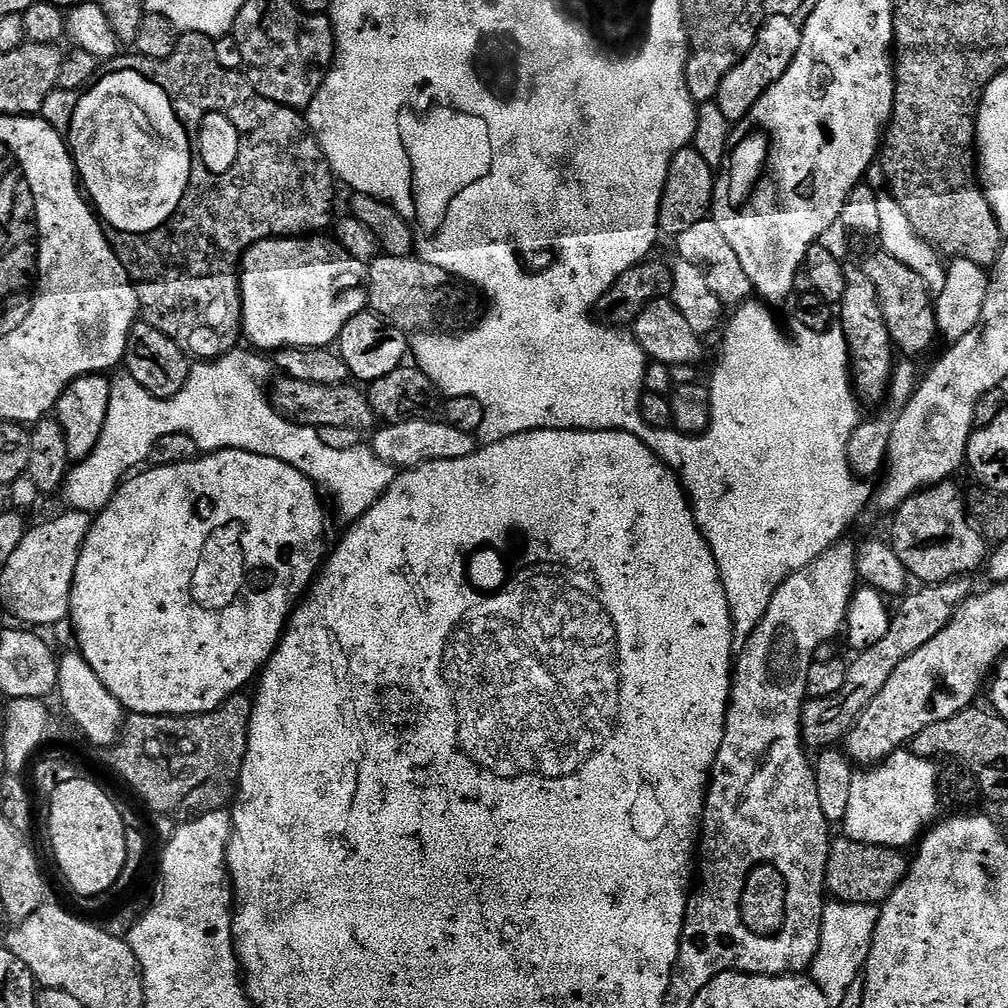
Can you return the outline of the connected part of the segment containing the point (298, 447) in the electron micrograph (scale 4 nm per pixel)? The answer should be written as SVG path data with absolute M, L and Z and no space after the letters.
M252 350L240 351L225 352L223 356L215 360L193 363L185 385L178 390L176 396L167 400L160 400L158 397L152 396L129 374L115 377L111 381L112 393L110 394L109 410L100 440L89 456L79 461L67 473L66 489L68 488L68 500L72 503L71 507L77 512L99 513L100 509L105 508L115 496L121 481L133 470L139 469L141 467L139 464L151 454L152 444L166 439L167 436L180 435L189 436L201 448L199 451L204 454L233 448L278 458L282 462L294 466L294 470L307 476L325 493L328 491L332 495L333 502L336 503L336 512L344 519L345 525L350 525L358 518L362 518L362 514L366 514L366 510L370 510L370 506L374 506L374 502L378 502L378 498L382 498L384 491L396 480L397 469L393 468L391 464L382 462L368 446L334 450L333 447L322 443L317 429L306 428L303 424L294 424L288 417L280 415L276 411L273 401L269 397L268 400L264 397L264 384L260 381L264 372L260 367L263 366L265 357Z

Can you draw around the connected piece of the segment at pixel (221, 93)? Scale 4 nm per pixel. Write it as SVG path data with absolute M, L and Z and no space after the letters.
M181 35L176 42L176 53L165 60L151 60L139 54L124 55L117 55L107 61L102 68L103 74L133 71L146 82L160 87L160 92L163 92L165 99L168 100L168 107L172 109L172 116L176 116L178 122L182 122L194 138L199 137L200 124L209 112L219 112L229 116L233 122L238 118L240 108L228 104L224 96L228 96L228 92L236 96L236 88L232 88L232 80L238 79L241 73L224 68L224 76L216 76L216 45L211 39Z

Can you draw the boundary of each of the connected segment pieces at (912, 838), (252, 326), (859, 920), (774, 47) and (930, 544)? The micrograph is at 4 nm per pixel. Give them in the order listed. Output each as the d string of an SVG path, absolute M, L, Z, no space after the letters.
M901 750L899 752L891 752L887 758L879 761L875 766L869 767L861 774L853 775L852 785L850 786L850 800L846 806L846 814L842 821L844 827L843 835L850 840L856 840L859 844L873 844L879 848L895 848L897 850L907 849L907 844L913 844L921 837L921 834L937 819L936 807L940 804L940 796L936 793L936 767L937 765L931 760L923 760L920 756L915 756L910 750Z
M277 238L263 240L254 245L253 248L248 249L246 253L248 273L245 274L244 280L242 276L242 328L245 333L248 331L248 336L252 339L253 345L251 344L251 347L253 349L272 354L285 348L327 348L339 341L346 322L350 322L368 308L365 265L363 263L360 265L358 261L352 260L351 254L346 249L339 248L338 245L331 244L328 240L320 239L324 238Z
M825 903L820 913L820 941L816 957L810 965L810 979L826 994L829 1002L840 1000L852 983L861 979L864 963L868 961L868 950L872 945L872 934L876 929L878 908L875 904Z
M770 16L764 21L760 31L756 33L756 41L754 46L745 54L736 65L728 71L726 78L722 78L720 88L716 91L716 98L714 101L715 107L720 108L721 114L729 122L735 120L743 121L751 112L752 108L758 102L758 98L763 92L770 87L778 78L782 78L782 74L790 66L790 62L794 58L794 54L800 45L800 29L799 23L790 16Z
M952 482L937 484L936 487L913 496L900 505L894 516L896 521L892 524L891 548L901 559L909 577L916 579L917 576L924 584L941 584L947 580L967 577L972 574L968 572L974 571L975 568L983 569L989 559L990 545L969 517L965 493L960 493L954 485Z

